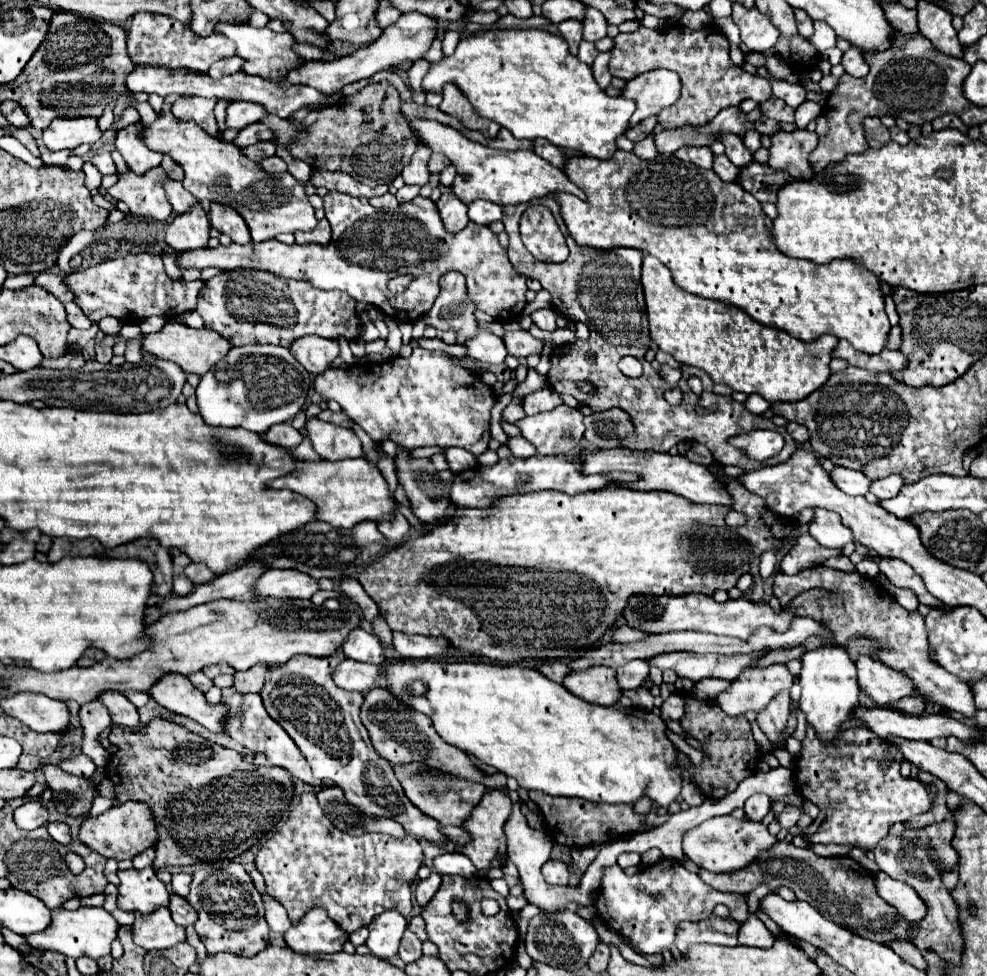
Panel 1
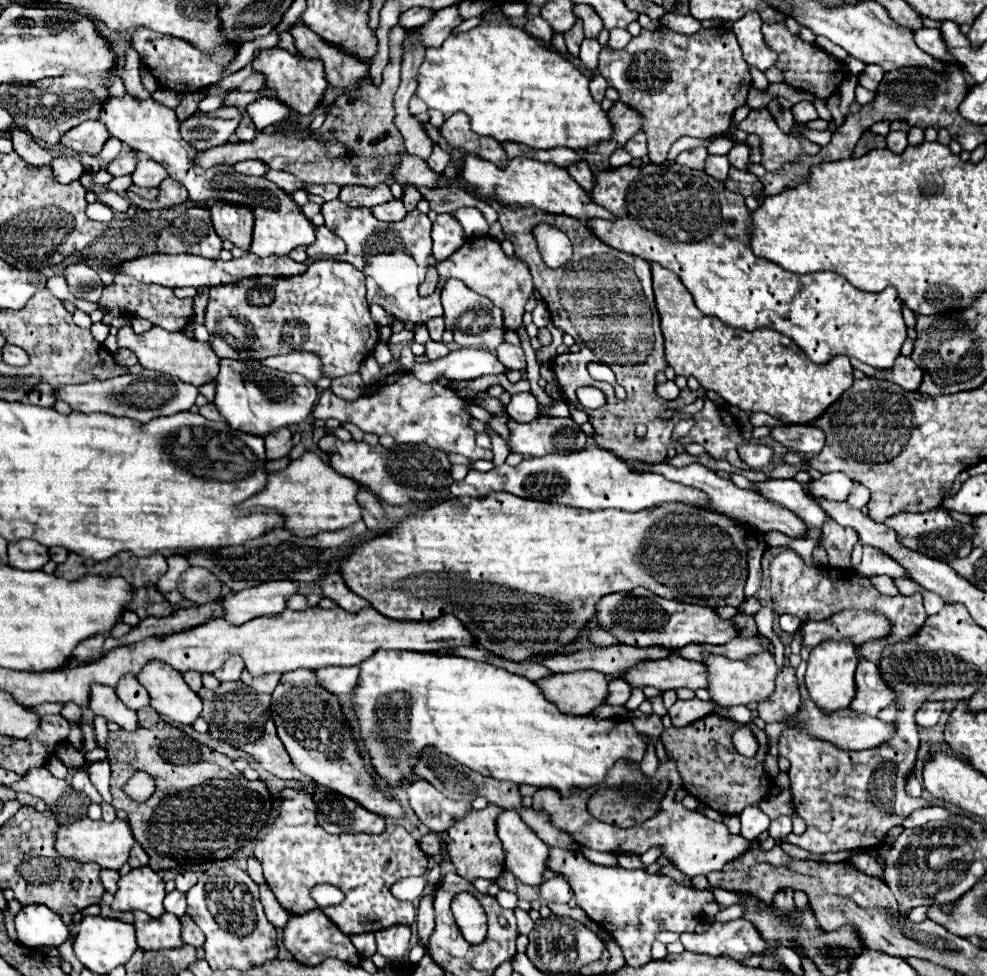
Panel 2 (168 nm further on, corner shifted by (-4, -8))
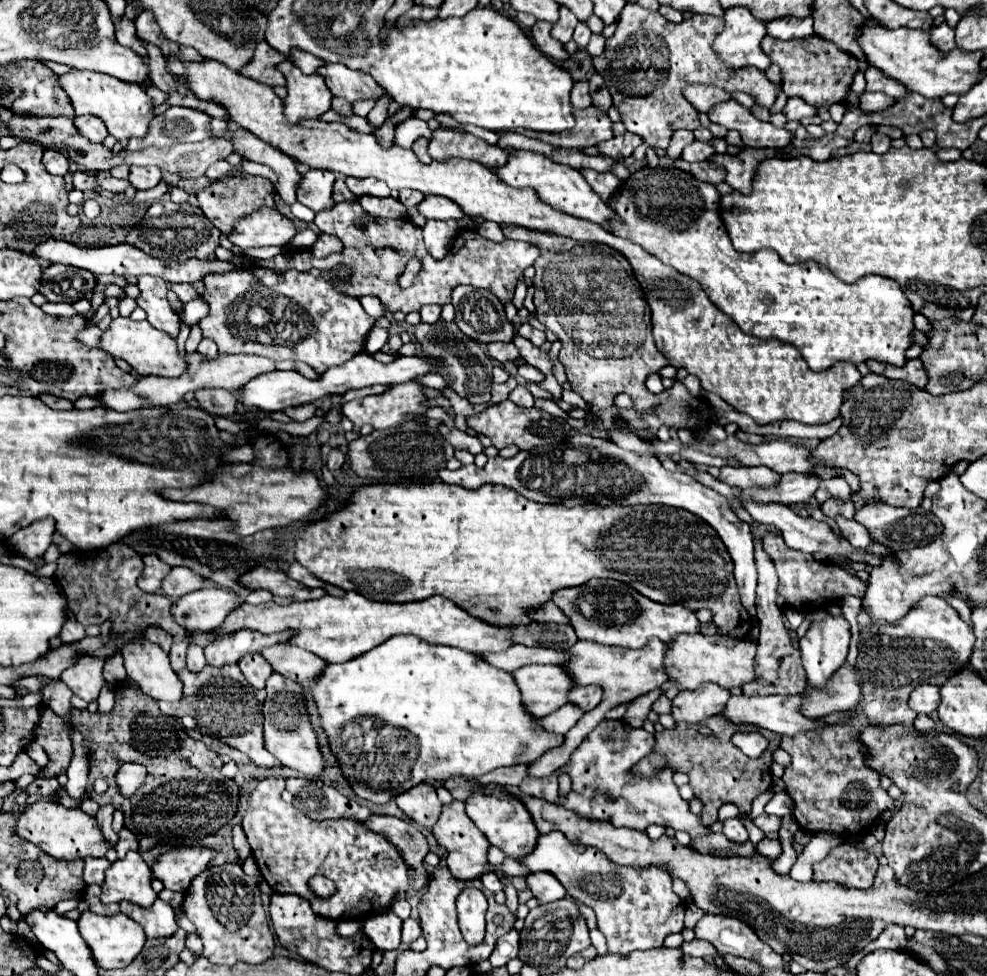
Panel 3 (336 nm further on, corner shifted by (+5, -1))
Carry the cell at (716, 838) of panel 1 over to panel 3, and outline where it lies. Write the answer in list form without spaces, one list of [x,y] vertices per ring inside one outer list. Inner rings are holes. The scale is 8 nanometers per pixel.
[[[601,721],[597,729],[593,729],[583,743],[573,751],[567,765],[559,767],[555,773],[543,779],[529,779],[525,777],[519,789],[527,795],[541,795],[547,801],[563,805],[569,811],[575,811],[579,817],[593,819],[593,821],[607,821],[615,827],[627,827],[645,831],[649,825],[671,827],[675,831],[689,833],[691,841],[709,835],[711,829],[703,825],[701,817],[691,813],[689,803],[681,799],[679,789],[671,781],[673,769],[665,767],[653,779],[637,779],[629,773],[629,769],[641,761],[645,755],[653,751],[655,739],[645,729],[631,729],[625,727],[625,721]],[[559,773],[567,773],[573,781],[571,791],[567,797],[557,795],[557,777]]]

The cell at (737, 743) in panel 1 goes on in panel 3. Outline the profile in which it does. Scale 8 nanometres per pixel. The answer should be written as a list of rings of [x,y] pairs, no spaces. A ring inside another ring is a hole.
[[[715,715],[703,723],[677,723],[673,729],[655,733],[655,757],[671,765],[673,771],[681,771],[689,777],[689,785],[693,787],[695,797],[703,803],[701,819],[705,825],[717,821],[717,811],[723,803],[735,803],[743,813],[751,811],[751,801],[761,791],[771,787],[771,753],[779,747],[781,737],[765,729],[757,729],[769,737],[769,745],[761,757],[751,759],[731,743],[731,735],[735,731],[741,731],[739,723],[729,721],[725,715]]]

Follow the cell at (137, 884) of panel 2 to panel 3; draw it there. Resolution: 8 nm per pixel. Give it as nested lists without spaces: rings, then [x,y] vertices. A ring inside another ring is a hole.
[[[137,851],[127,853],[123,861],[117,859],[105,871],[101,901],[119,903],[123,899],[139,907],[151,907],[157,899],[157,893],[151,889],[151,869]]]

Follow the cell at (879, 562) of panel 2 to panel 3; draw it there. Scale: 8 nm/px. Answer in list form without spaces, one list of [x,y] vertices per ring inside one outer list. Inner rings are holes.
[[[839,517],[839,523],[841,523],[841,533],[843,537],[849,541],[849,543],[855,548],[865,549],[873,540],[869,536],[869,531],[857,523],[857,521],[847,521],[843,517]]]

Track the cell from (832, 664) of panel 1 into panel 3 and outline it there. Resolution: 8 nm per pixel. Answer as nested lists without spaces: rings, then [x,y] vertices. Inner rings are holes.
[[[827,617],[813,623],[799,641],[807,685],[823,689],[835,671],[845,663],[849,651],[849,623],[845,617]]]

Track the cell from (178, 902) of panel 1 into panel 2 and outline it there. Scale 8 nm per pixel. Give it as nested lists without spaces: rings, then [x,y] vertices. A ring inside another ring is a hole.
[[[182,916],[180,922],[182,922],[182,940],[184,940],[184,944],[190,944],[194,948],[202,948],[206,938],[204,938],[202,930],[194,924],[194,920],[190,916]]]

